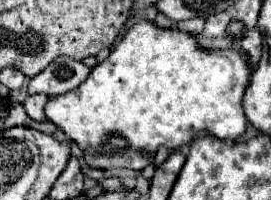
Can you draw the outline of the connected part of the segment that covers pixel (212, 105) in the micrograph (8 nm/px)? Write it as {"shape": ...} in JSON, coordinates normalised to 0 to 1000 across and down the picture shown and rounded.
{"shape":[[[513,105],[461,165],[410,275],[336,345],[314,415],[240,475],[188,485],[166,525],[166,575],[314,755],[314,795],[336,835],[476,835],[520,855],[557,815],[579,735],[609,725],[624,745],[661,745],[668,725],[705,715],[742,655],[823,705],[882,695],[911,635],[889,485],[919,425],[926,365],[934,345],[911,265],[749,245],[705,165],[601,145],[557,105]]]}

